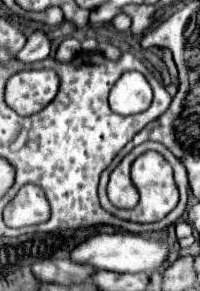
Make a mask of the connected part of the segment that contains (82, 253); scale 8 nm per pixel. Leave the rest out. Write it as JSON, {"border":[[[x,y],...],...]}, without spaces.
{"border":[[[99,233],[93,239],[83,241],[71,253],[77,263],[89,263],[97,269],[107,269],[115,273],[153,273],[161,271],[169,259],[171,247],[161,239],[145,239],[135,233]]]}

